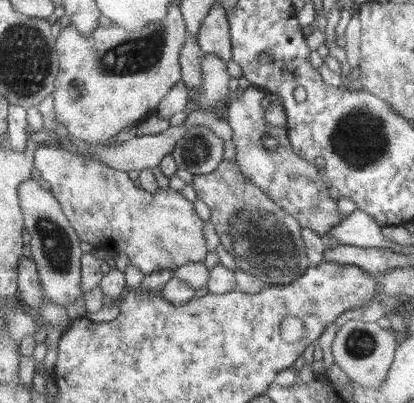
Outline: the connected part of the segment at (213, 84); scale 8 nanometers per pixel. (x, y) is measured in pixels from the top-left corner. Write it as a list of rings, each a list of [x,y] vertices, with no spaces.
[[[205,55],[202,62],[202,83],[201,87],[192,92],[191,107],[200,110],[213,110],[220,101],[231,99],[232,92],[228,90],[228,74],[224,61],[218,59],[218,55]]]

